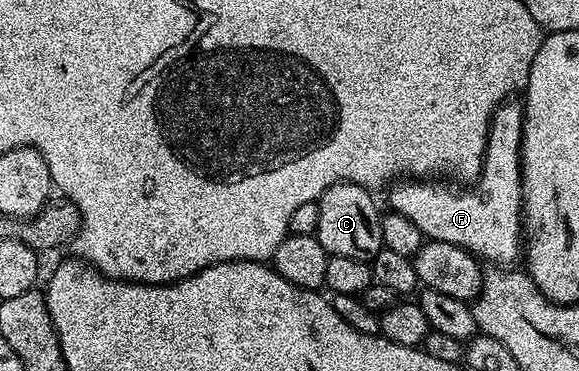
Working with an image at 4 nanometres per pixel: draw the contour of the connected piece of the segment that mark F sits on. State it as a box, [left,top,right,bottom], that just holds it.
[389,103,525,267]

